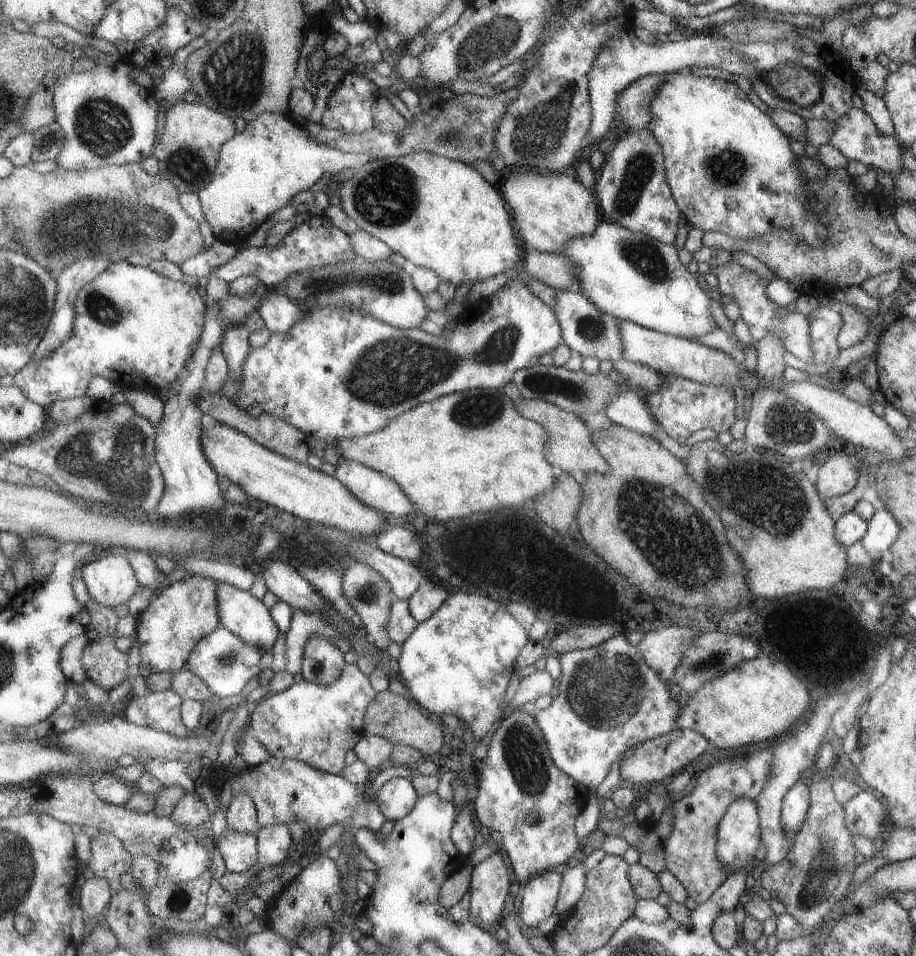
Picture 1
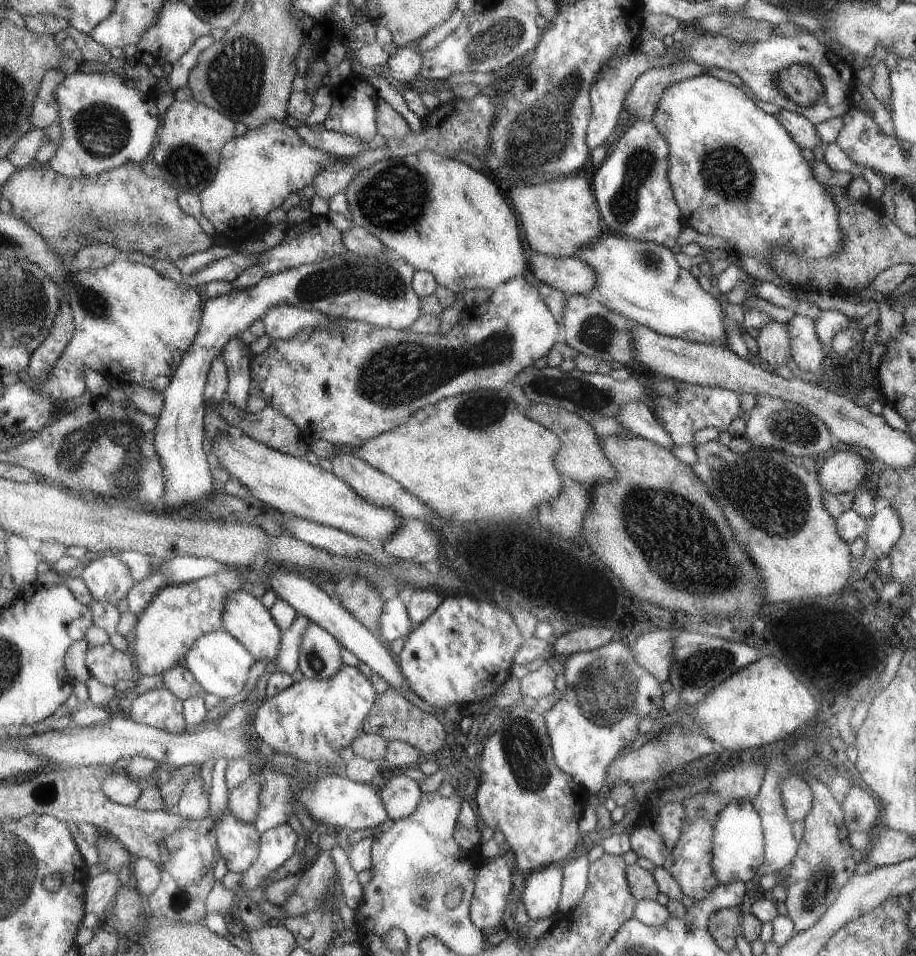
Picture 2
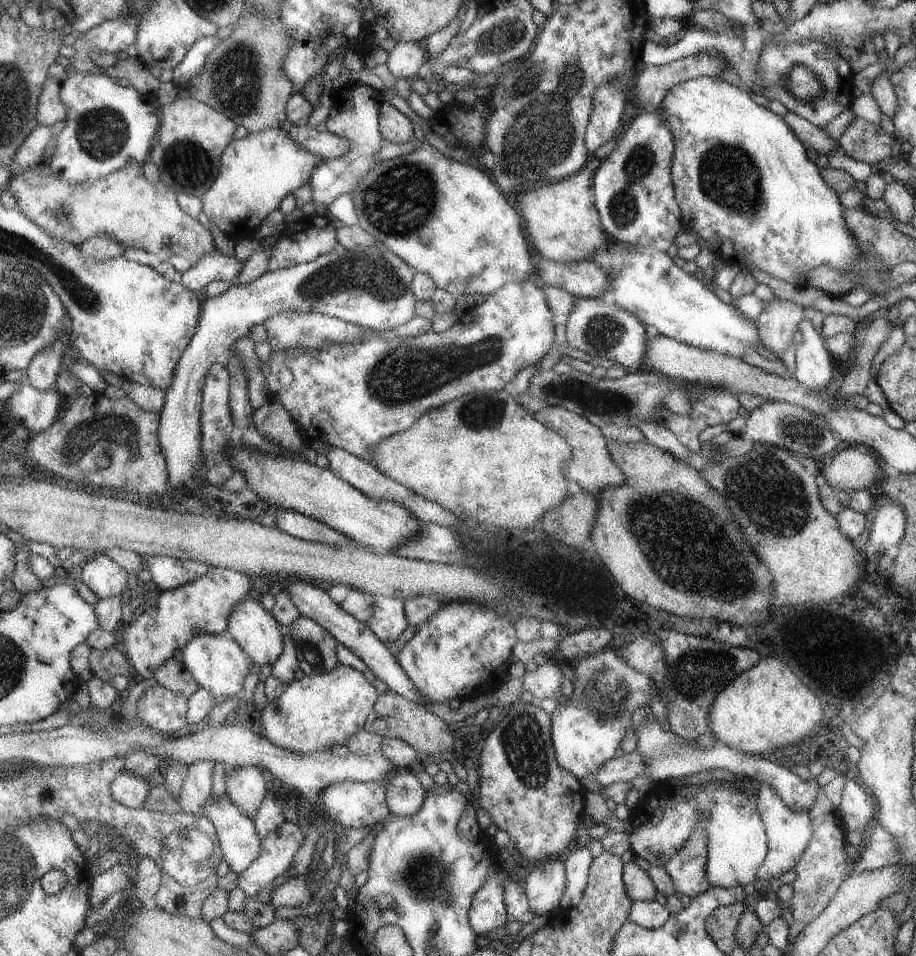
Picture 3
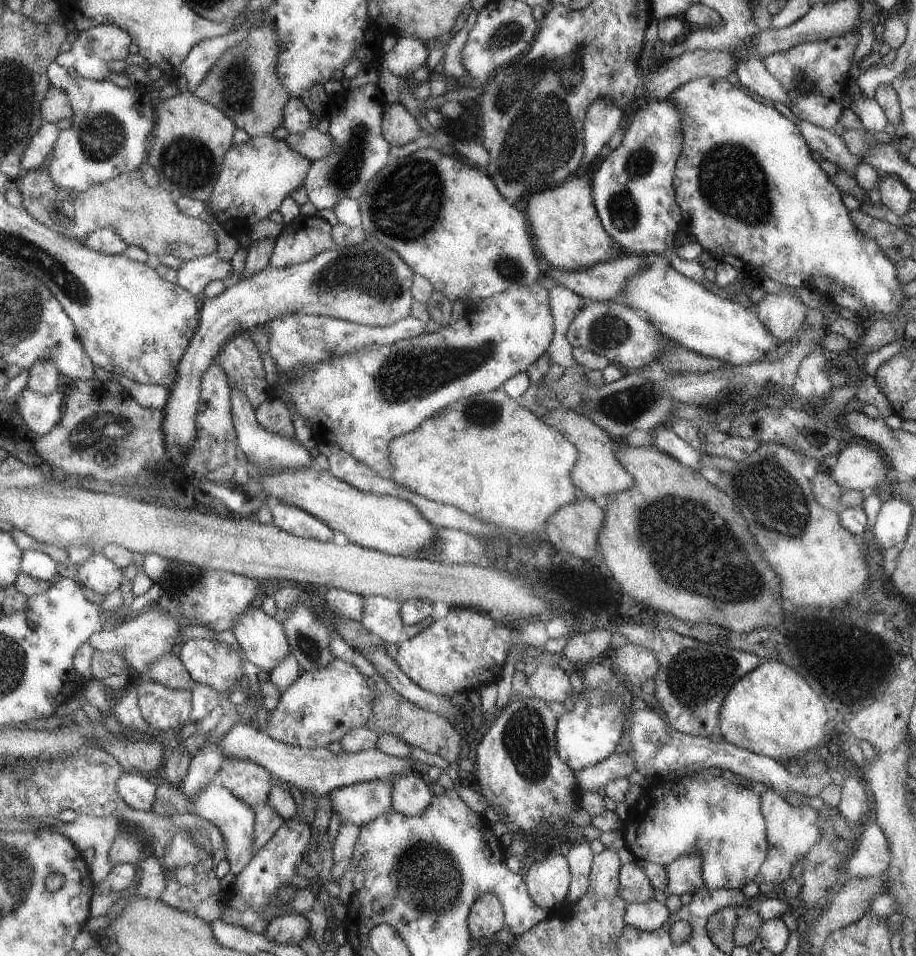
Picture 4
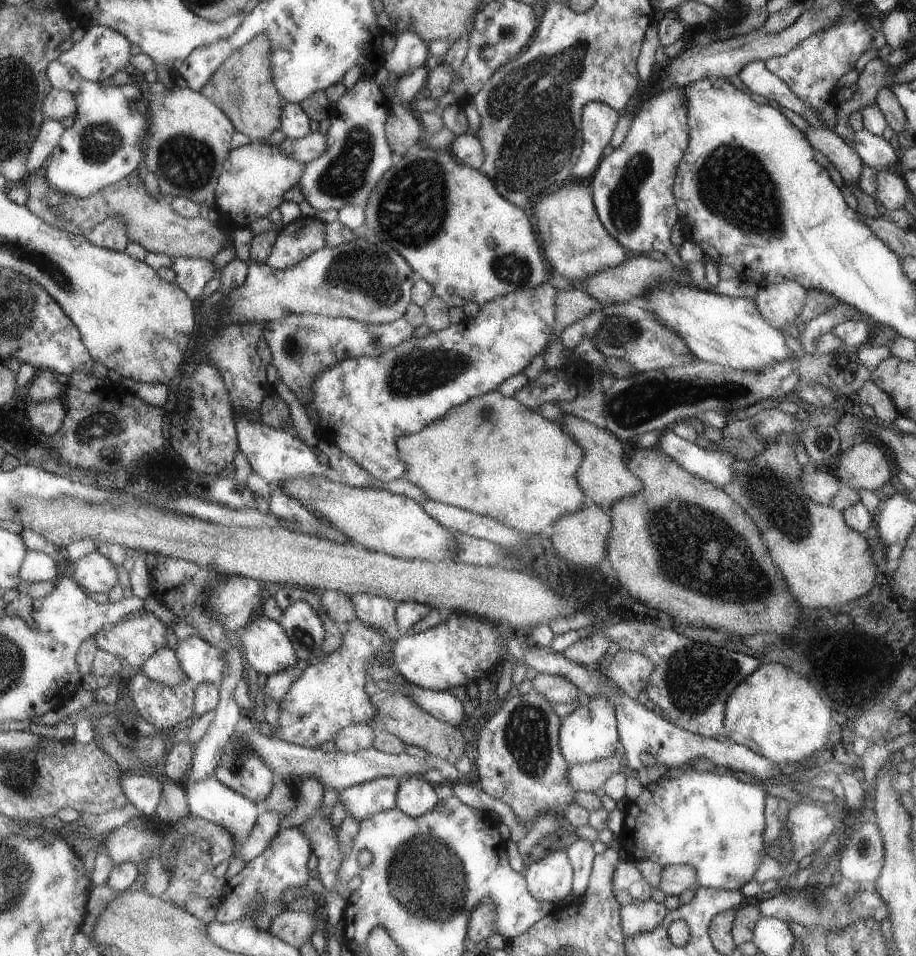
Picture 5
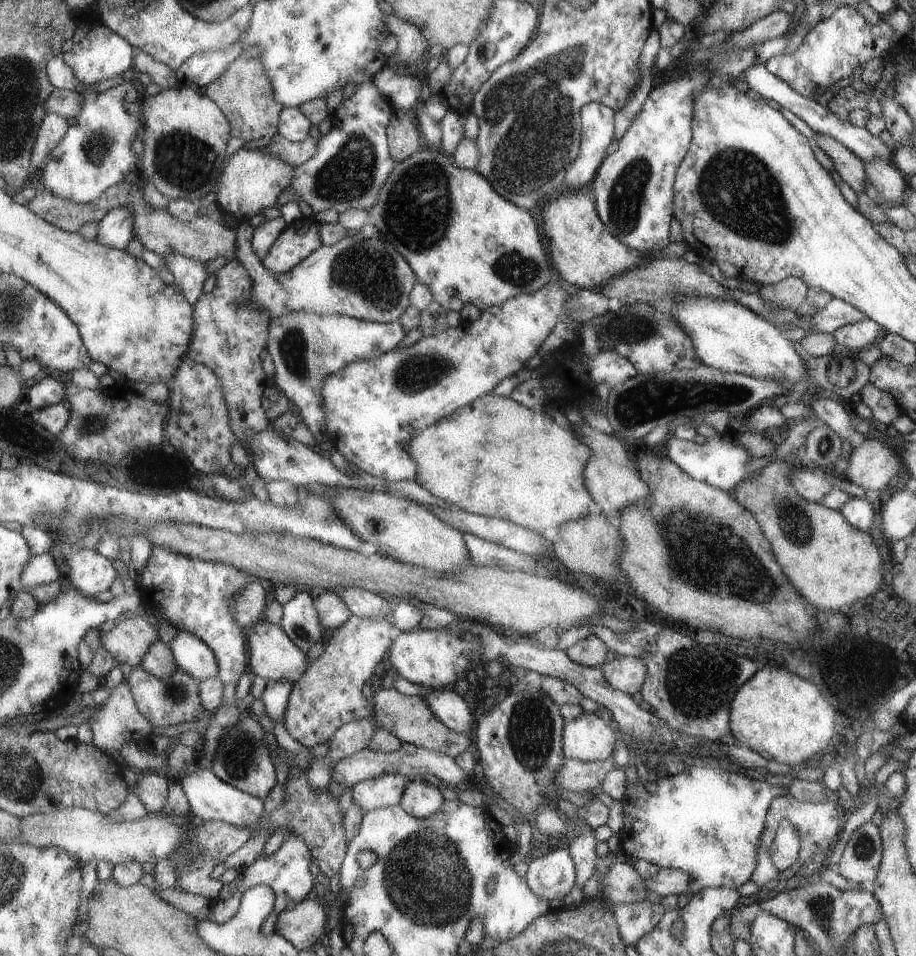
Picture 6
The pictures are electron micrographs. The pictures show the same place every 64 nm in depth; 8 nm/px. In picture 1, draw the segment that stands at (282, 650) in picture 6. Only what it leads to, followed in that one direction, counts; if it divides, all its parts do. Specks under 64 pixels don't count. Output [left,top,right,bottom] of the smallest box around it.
[218,581,280,653]

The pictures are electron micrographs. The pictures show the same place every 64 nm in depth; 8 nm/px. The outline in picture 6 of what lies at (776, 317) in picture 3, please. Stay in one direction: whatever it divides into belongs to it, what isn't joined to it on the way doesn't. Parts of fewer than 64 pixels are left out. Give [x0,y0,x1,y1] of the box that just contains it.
[758,275,806,310]

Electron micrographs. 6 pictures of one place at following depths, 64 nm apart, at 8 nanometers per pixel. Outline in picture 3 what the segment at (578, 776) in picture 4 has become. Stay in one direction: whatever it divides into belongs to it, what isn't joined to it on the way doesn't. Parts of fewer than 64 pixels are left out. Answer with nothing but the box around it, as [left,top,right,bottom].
[595,749,644,787]

